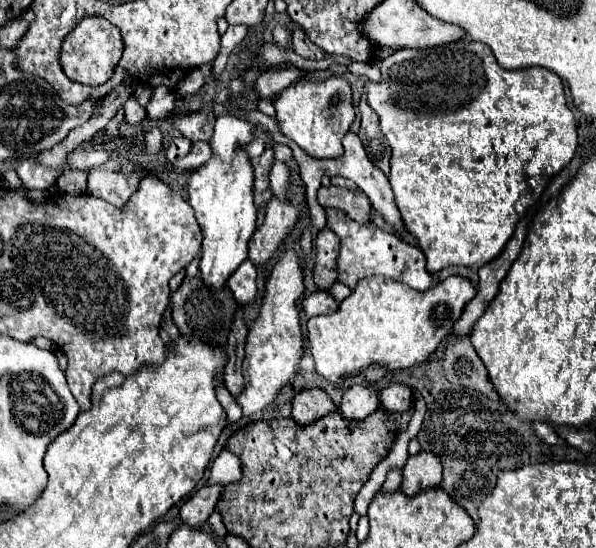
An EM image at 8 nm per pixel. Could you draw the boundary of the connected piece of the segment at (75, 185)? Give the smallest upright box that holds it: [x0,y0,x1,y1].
[58,170,88,194]

